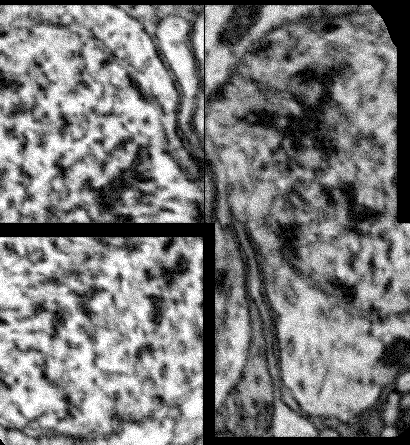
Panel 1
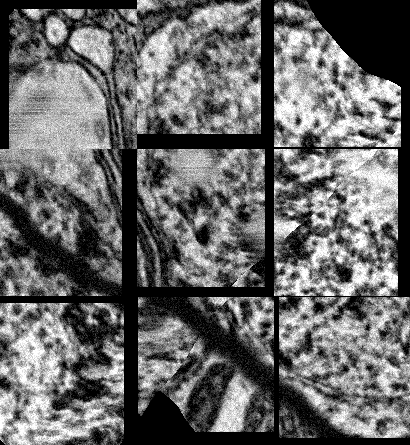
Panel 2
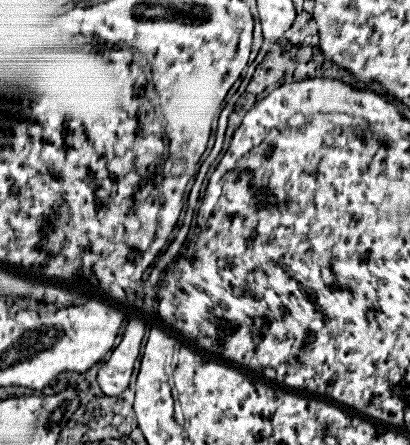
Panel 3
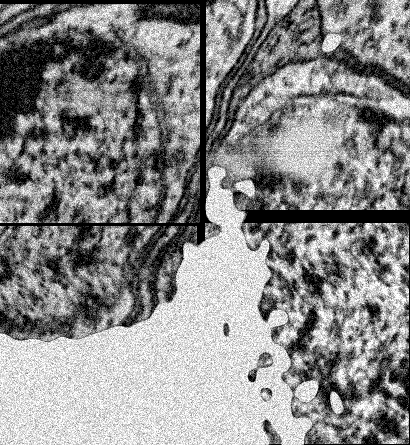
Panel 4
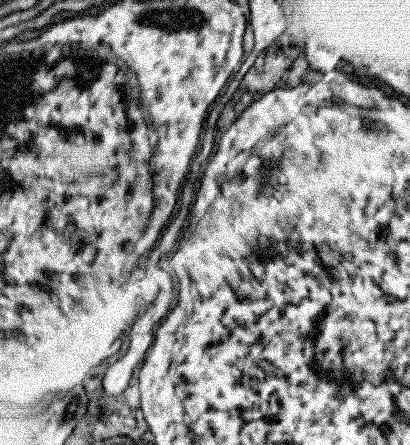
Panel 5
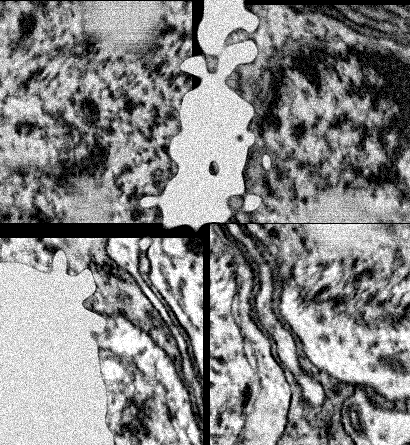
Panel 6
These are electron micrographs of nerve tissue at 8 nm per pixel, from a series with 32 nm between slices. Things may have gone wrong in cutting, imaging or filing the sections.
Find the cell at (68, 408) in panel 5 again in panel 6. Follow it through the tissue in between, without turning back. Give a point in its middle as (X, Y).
(376, 433)

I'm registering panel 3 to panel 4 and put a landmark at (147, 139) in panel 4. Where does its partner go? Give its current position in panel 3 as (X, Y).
(146, 152)

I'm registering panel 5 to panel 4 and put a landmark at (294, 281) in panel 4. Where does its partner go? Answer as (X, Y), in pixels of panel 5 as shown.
(309, 269)

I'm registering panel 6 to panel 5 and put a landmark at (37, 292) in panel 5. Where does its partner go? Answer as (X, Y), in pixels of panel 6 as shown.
(363, 280)

